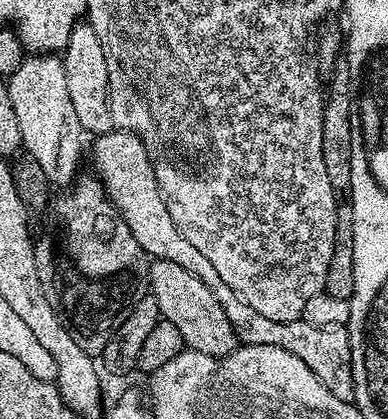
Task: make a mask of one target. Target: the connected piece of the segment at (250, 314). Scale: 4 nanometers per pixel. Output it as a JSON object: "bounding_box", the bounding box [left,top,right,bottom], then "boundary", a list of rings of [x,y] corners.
{"bounding_box":[89,130,354,402],"boundary":[[[112,130],[103,136],[94,137],[93,143],[95,149],[92,152],[90,149],[89,156],[90,159],[91,156],[95,159],[94,175],[105,186],[112,202],[118,206],[127,225],[133,230],[133,236],[137,238],[137,242],[141,242],[148,256],[177,262],[177,266],[185,266],[185,270],[197,274],[197,278],[201,278],[201,282],[205,282],[205,286],[213,290],[217,302],[221,302],[225,316],[229,318],[243,344],[281,346],[281,350],[289,350],[289,354],[301,358],[301,362],[305,362],[305,366],[309,366],[309,370],[313,370],[313,374],[321,378],[329,394],[341,398],[341,402],[354,401],[353,354],[346,327],[313,326],[301,318],[293,322],[273,322],[265,318],[265,314],[253,310],[249,302],[245,302],[237,293],[229,290],[229,286],[225,286],[225,281],[221,274],[217,274],[213,262],[209,262],[209,258],[205,258],[205,254],[201,254],[201,250],[197,250],[197,246],[193,246],[193,242],[189,242],[189,238],[185,238],[185,234],[181,234],[181,230],[173,222],[167,209],[167,200],[155,177],[155,167],[151,165],[151,155],[143,145],[142,138],[135,132]]]}

